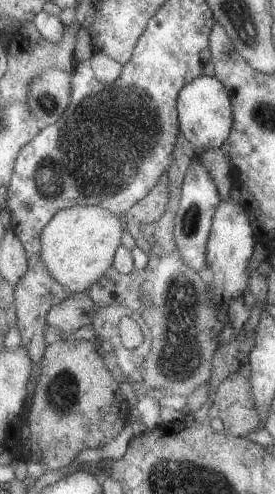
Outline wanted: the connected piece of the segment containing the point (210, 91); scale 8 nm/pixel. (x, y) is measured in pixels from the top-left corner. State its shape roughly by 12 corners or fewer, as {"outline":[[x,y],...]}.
{"outline":[[197,76],[176,98],[180,133],[195,152],[220,148],[232,128],[228,91]]}

